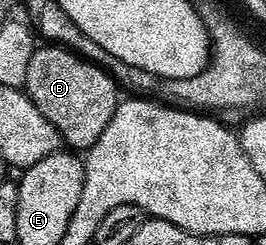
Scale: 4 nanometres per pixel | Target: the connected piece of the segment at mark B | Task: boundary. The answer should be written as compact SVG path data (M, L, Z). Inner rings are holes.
M35 47L32 62L28 62L24 91L71 149L89 150L96 138L104 134L104 126L112 122L112 114L116 114L120 103L119 85L109 72L69 48L44 47L48 48Z

